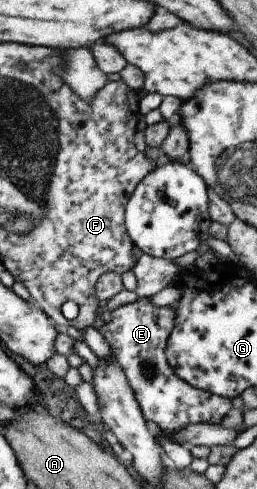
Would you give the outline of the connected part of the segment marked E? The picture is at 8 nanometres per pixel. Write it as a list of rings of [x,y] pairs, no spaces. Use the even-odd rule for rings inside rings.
[[[140,297],[132,304],[113,310],[112,314],[112,320],[99,331],[123,366],[143,417],[156,422],[166,436],[192,423],[220,424],[232,408],[232,399],[189,385],[174,374],[167,361],[165,348],[175,319],[171,302],[164,307],[154,307],[150,298]]]

